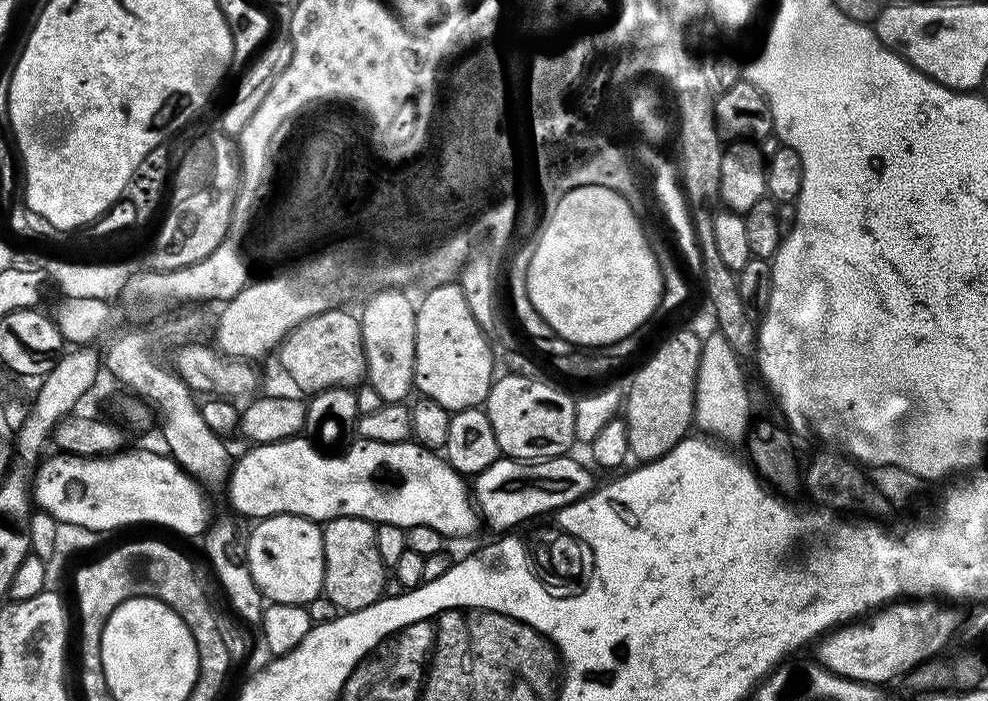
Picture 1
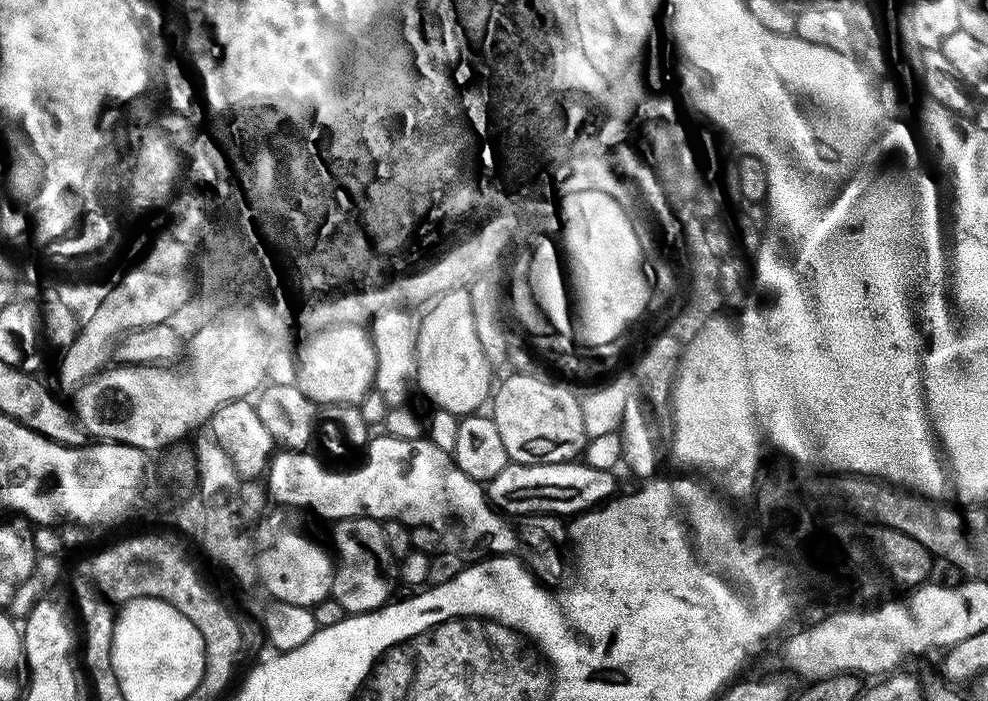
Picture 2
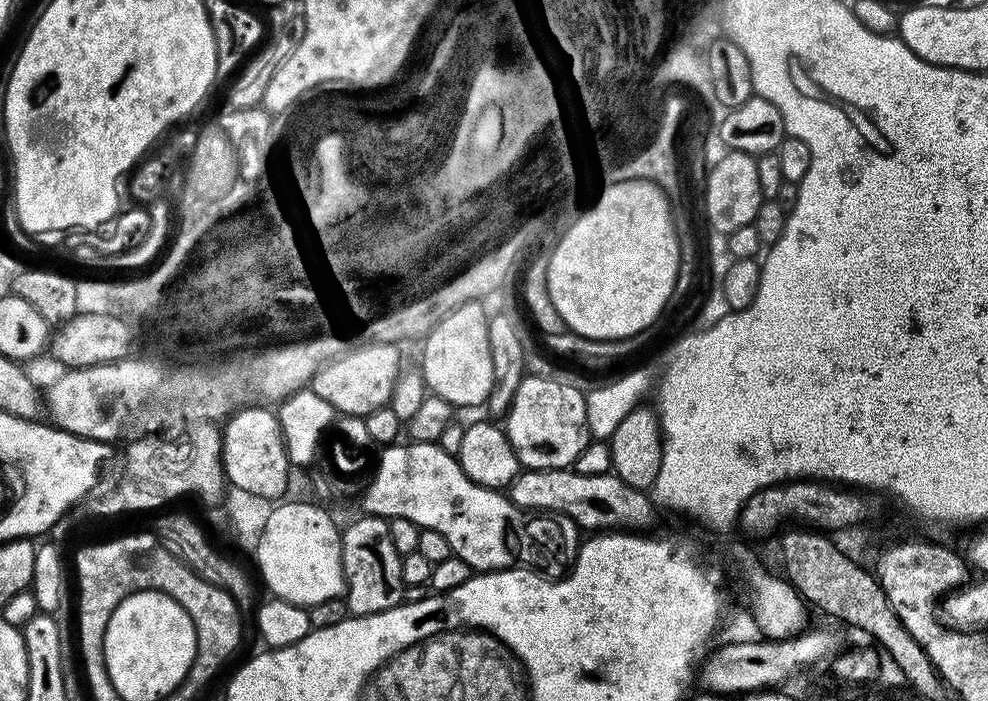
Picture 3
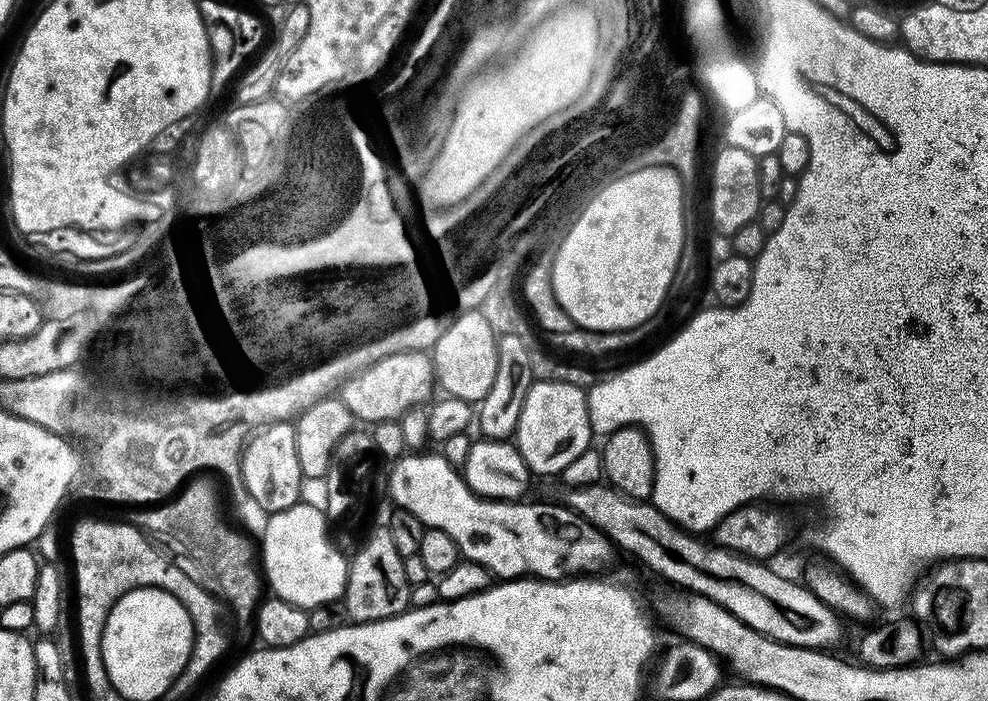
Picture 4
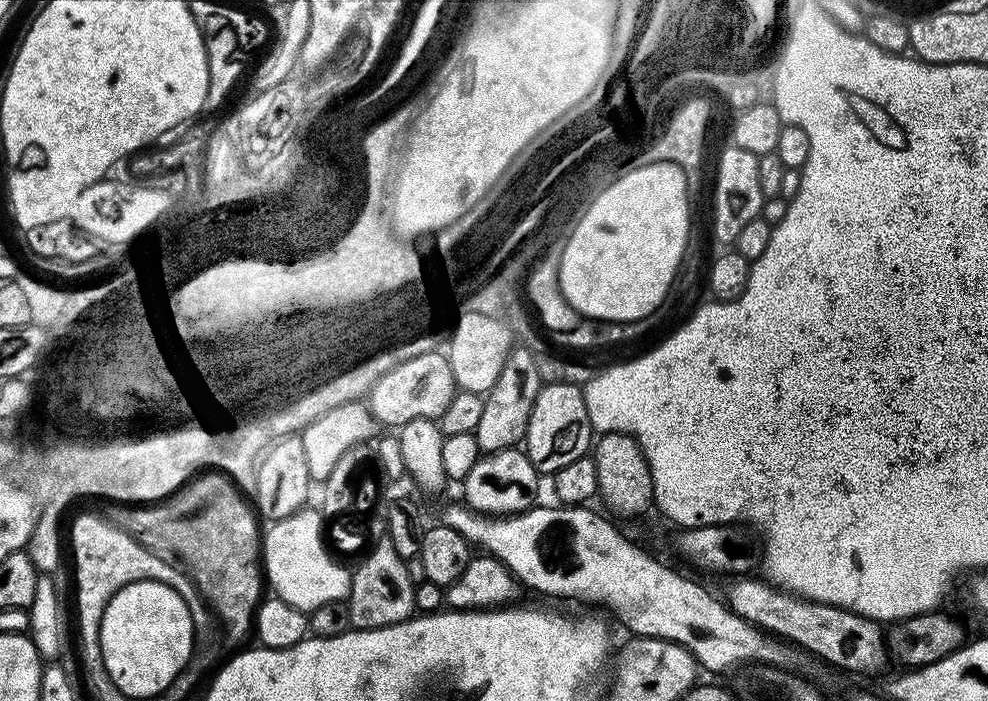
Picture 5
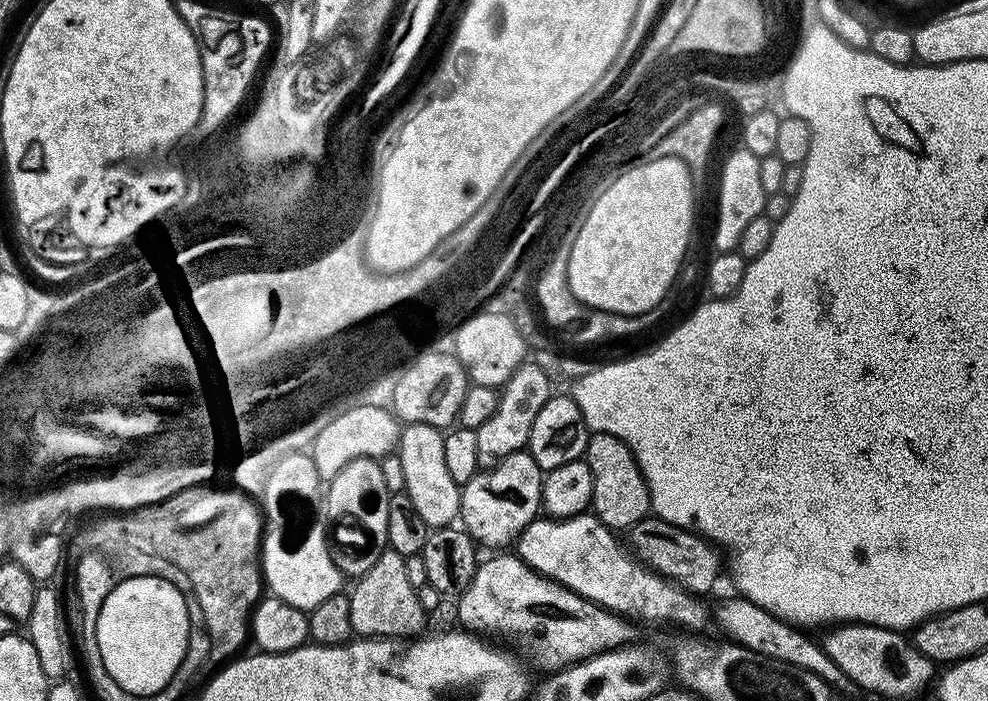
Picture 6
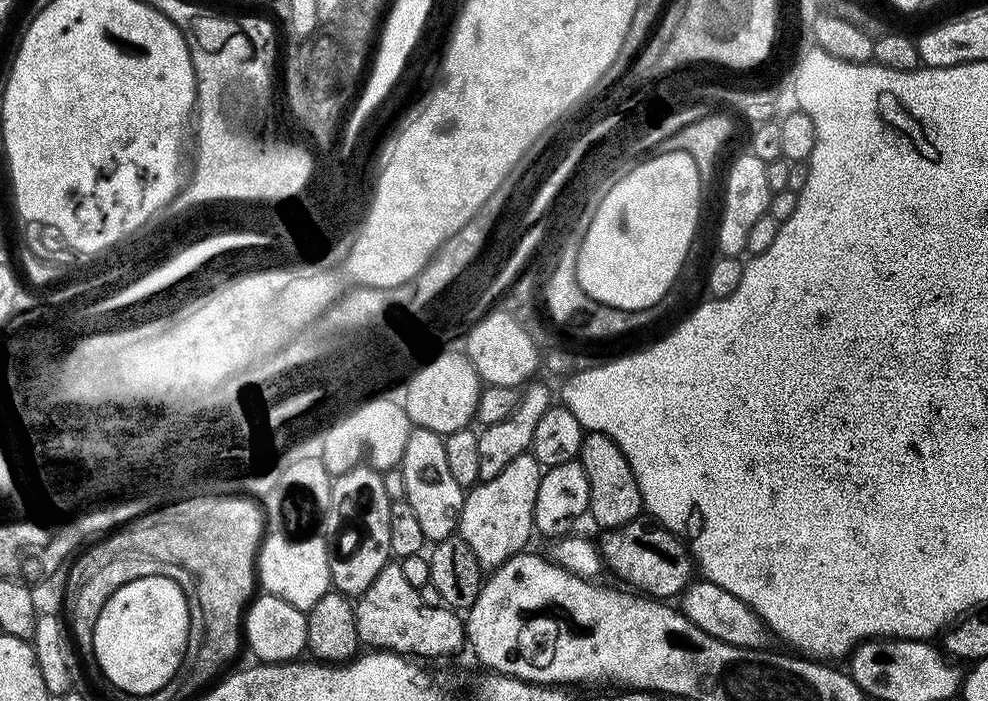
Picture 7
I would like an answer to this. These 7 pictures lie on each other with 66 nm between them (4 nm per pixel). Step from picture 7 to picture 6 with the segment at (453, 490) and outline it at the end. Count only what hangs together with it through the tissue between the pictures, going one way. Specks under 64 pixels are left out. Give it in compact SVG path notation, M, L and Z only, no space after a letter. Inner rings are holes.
M424 423L407 424L401 429L398 455L406 479L405 492L429 529L449 527L460 512L461 487L452 480L444 457L443 431Z

